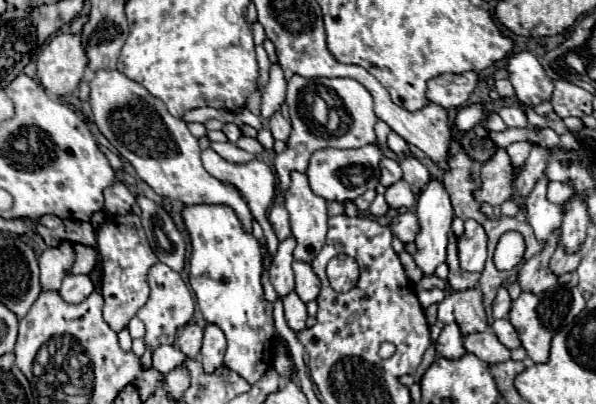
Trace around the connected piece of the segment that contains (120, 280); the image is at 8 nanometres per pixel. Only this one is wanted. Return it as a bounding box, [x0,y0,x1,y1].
[96,213,158,331]

